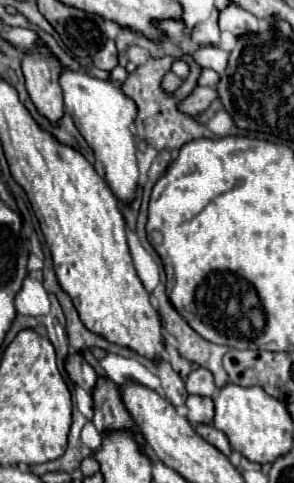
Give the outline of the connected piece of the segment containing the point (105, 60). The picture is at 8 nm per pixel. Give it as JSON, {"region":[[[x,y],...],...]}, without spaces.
{"region":[[[107,40],[105,42],[105,46],[93,56],[93,64],[97,66],[97,68],[101,68],[101,70],[111,70],[111,68],[115,68],[117,66],[117,48],[115,48],[115,42],[113,40]]]}

